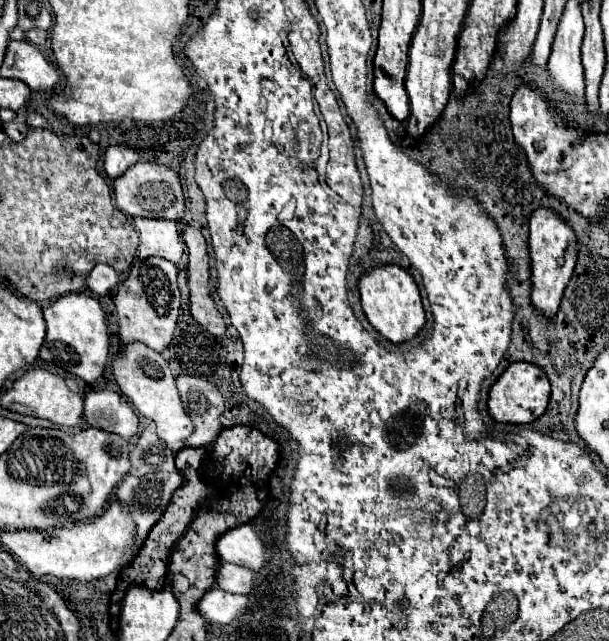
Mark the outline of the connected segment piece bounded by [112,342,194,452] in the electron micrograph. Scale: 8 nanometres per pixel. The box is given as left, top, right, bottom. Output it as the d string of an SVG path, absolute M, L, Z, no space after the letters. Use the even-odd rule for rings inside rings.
M136 342L136 344L128 344L116 356L116 360L112 362L112 368L114 368L114 376L116 376L116 382L122 390L122 394L134 404L138 414L142 414L142 416L156 422L158 436L174 452L182 450L186 438L194 430L194 424L188 418L188 414L186 414L186 410L180 402L180 396L178 396L178 390L176 390L176 384L174 384L174 376L168 368L168 362L158 352L154 352L148 346Z

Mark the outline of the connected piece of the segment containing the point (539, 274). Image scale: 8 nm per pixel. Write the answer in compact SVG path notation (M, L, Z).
M538 208L530 218L530 300L536 310L548 320L552 320L560 308L564 288L576 266L576 236L568 224L562 222L552 210Z

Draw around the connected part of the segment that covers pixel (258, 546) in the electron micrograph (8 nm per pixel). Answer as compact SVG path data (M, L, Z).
M242 524L222 534L216 542L216 552L224 562L248 566L250 570L260 570L266 562L266 544L256 536L252 524Z

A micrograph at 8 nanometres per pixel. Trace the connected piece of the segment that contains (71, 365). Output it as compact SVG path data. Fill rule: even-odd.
M84 292L66 294L56 302L44 306L44 320L48 326L48 334L40 356L46 362L56 364L82 380L94 380L104 374L106 362L110 358L110 330L104 310L96 298Z

